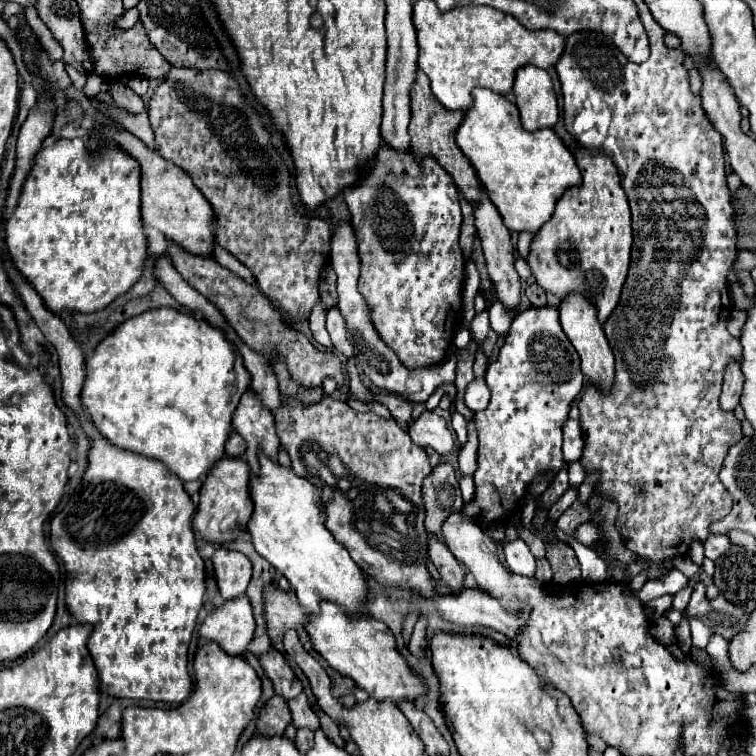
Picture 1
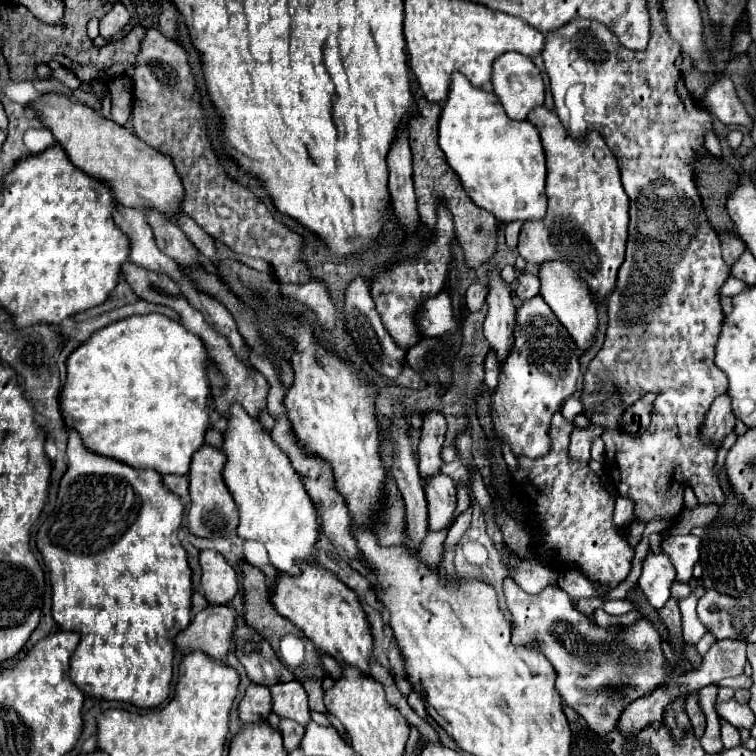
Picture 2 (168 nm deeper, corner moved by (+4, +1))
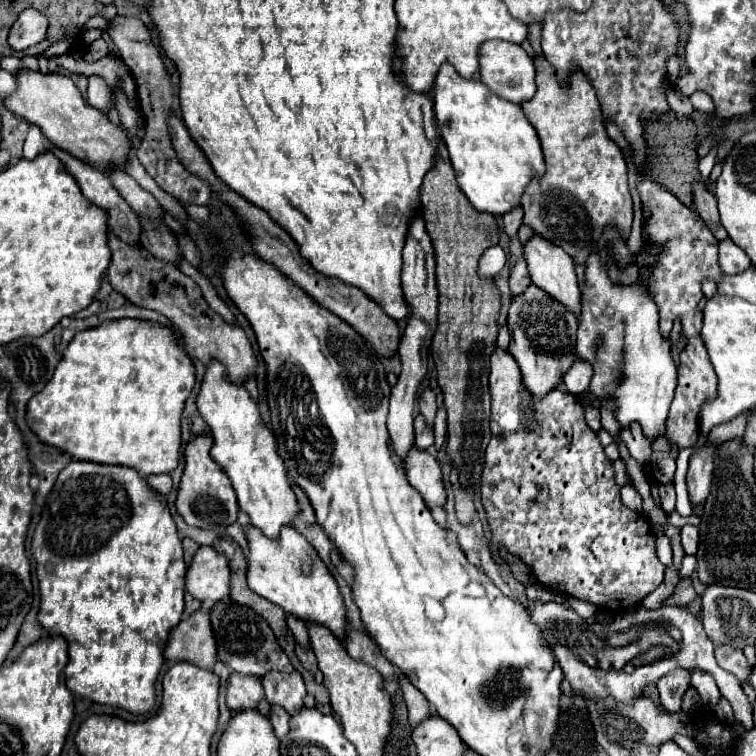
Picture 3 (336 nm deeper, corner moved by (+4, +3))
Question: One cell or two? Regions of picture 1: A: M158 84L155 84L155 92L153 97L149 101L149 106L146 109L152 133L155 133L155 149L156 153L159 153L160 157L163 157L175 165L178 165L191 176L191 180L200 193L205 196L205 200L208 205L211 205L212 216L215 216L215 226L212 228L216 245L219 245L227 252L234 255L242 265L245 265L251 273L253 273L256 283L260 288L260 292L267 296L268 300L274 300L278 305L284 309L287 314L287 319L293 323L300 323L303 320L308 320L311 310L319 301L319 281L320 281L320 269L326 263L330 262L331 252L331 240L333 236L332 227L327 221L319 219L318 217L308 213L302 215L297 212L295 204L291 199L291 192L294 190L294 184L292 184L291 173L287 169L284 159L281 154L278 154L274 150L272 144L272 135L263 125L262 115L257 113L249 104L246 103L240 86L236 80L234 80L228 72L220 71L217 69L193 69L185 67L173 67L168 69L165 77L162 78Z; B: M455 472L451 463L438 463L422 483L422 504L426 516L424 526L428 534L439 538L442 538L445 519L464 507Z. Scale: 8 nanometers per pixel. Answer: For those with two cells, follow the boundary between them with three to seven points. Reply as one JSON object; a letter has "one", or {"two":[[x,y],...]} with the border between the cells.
{"A":"one","B":"one"}

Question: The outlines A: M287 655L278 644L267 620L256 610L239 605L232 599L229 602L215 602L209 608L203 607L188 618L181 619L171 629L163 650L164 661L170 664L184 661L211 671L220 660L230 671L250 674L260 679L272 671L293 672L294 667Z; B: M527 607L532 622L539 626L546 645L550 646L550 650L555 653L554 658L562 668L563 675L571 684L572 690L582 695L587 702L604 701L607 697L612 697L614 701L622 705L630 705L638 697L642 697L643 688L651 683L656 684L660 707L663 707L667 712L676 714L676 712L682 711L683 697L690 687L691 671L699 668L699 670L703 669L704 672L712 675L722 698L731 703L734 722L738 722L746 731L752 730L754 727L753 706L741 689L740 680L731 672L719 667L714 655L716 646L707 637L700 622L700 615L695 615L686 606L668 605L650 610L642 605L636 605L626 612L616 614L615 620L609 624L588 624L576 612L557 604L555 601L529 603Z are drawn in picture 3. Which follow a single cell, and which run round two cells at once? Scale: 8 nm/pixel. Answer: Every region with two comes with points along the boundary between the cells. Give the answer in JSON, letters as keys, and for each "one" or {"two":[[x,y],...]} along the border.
{"A":{"two":[[207,608],[216,647],[216,657],[218,659]]},"B":{"two":[[690,671],[683,668],[673,669],[665,673],[656,683]]}}

